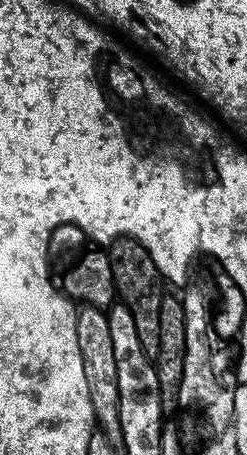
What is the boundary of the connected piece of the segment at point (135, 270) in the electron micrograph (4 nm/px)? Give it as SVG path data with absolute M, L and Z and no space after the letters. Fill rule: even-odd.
M121 237L111 244L110 258L114 277L116 278L116 293L119 302L124 302L132 323L136 326L136 339L141 351L149 357L156 356L160 351L162 341L162 325L160 310L166 294L166 280L160 274L160 264L141 243L131 237ZM112 250L112 251L111 251Z

